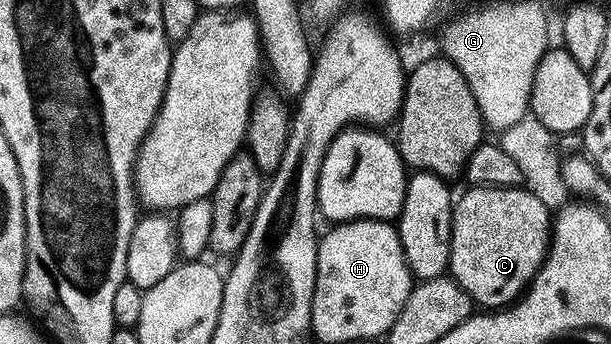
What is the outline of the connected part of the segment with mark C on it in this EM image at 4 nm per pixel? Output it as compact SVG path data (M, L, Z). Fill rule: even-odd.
M471 186L463 193L457 196L454 203L454 216L452 217L452 225L450 226L450 265L449 274L456 282L461 285L464 290L470 294L471 300L475 304L478 303L482 309L501 309L517 300L519 296L525 292L528 284L533 280L535 273L542 268L542 262L546 260L546 253L550 249L550 232L552 230L552 211L546 207L544 202L531 193L530 190L523 189L521 186L513 187L496 187L496 186Z

